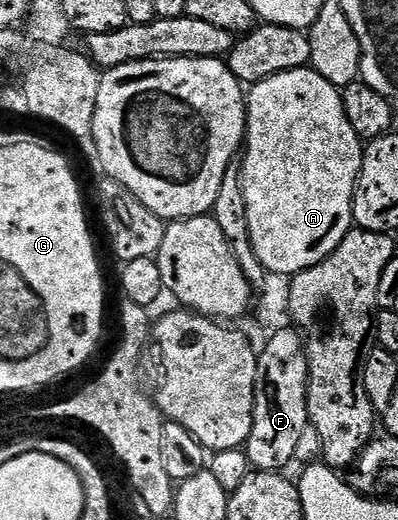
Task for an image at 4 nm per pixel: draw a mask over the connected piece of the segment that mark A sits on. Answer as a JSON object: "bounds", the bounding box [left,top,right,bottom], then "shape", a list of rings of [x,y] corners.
{"bounds":[239,66,363,277],"shape":[[[312,66],[291,69],[287,73],[279,73],[252,84],[247,91],[247,110],[245,113],[245,141],[243,144],[243,159],[245,164],[239,167],[241,184],[243,185],[243,197],[247,197],[247,225],[251,233],[251,245],[255,249],[255,257],[265,266],[266,272],[284,277],[292,277],[303,269],[311,269],[311,265],[319,265],[347,237],[347,233],[353,230],[353,194],[357,189],[357,178],[361,173],[361,158],[363,156],[363,140],[357,136],[355,129],[351,127],[351,121],[347,119],[347,113],[343,109],[341,91],[331,81],[327,81]]]}

